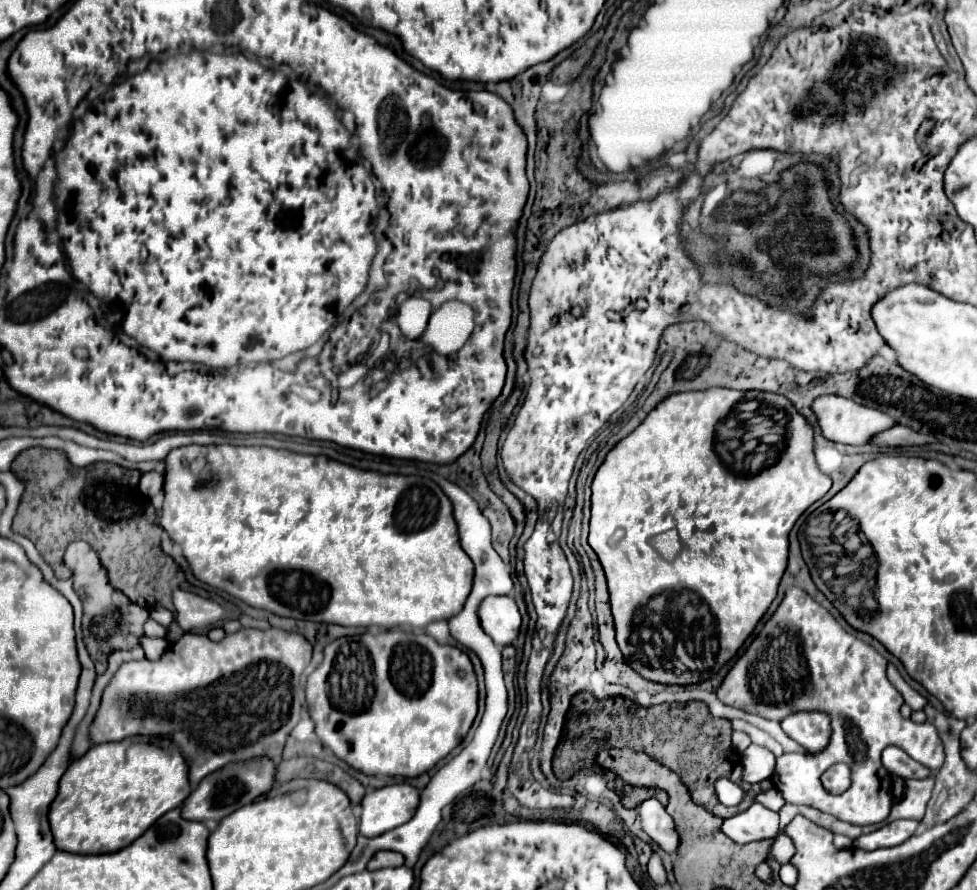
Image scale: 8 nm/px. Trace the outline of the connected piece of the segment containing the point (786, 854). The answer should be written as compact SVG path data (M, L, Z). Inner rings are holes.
M780 833L774 838L770 853L779 864L786 864L791 860L791 856L795 854L795 846L786 834Z

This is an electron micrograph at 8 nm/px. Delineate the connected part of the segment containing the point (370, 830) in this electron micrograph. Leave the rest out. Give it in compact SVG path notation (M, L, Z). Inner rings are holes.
M391 784L369 792L361 806L359 832L367 838L381 836L413 818L419 806L419 792L409 784Z

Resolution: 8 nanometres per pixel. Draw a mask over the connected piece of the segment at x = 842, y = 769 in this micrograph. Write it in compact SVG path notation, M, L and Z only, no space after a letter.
M836 764L821 776L824 788L831 794L841 794L851 785L851 770L847 764Z

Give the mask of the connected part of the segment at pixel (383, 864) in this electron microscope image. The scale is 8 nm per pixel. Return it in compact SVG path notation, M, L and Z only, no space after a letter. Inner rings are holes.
M379 850L367 864L369 870L381 870L381 868L389 868L389 866L401 866L405 862L403 854L399 852L391 852L391 850Z

